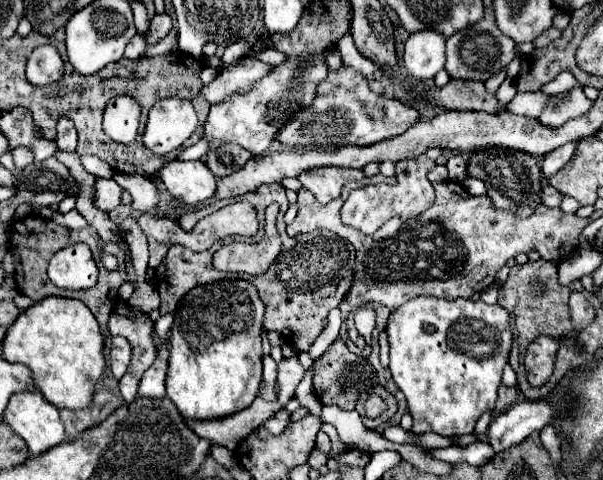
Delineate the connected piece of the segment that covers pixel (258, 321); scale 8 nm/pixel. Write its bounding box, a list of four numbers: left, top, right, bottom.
[167,280,263,418]

